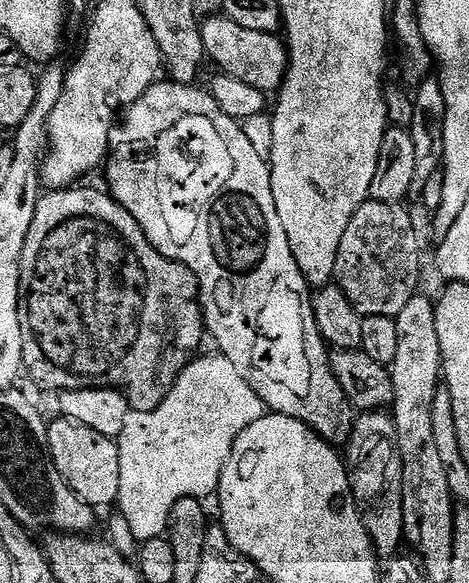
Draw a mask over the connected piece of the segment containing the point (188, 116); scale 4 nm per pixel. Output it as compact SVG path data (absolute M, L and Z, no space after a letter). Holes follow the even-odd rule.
M156 81L132 107L126 108L121 122L112 130L109 154L105 160L108 183L106 186L109 188L109 194L131 214L133 221L137 221L137 225L141 225L141 229L147 240L153 245L153 249L160 251L165 258L185 265L197 276L199 279L199 305L203 308L206 334L210 338L211 335L215 338L215 343L219 346L216 347L218 354L225 356L233 365L233 369L237 369L237 373L241 373L241 377L245 377L245 381L253 389L253 393L257 393L257 397L261 397L264 408L270 409L274 414L293 417L297 421L301 421L306 427L310 427L316 435L322 437L326 443L346 445L353 433L357 412L351 406L349 397L345 397L345 389L341 389L337 377L331 371L329 348L324 343L323 336L319 334L315 324L315 314L311 308L312 292L309 290L307 278L301 273L301 269L293 257L293 249L289 249L289 237L285 237L285 229L281 226L281 217L277 217L277 205L273 201L271 168L268 160L263 159L261 153L257 153L257 149L253 149L249 137L245 137L240 120L230 119L218 107L218 103L211 93L206 90L204 92L198 91L197 88L198 86L186 83ZM211 179L219 181L219 187L233 187L233 189L245 193L247 199L235 199L235 205L221 205L221 207L229 207L229 215L225 213L223 217L217 217L211 209L211 225L207 229L207 215L205 215L207 207L205 205L207 205L207 201L211 203Z

